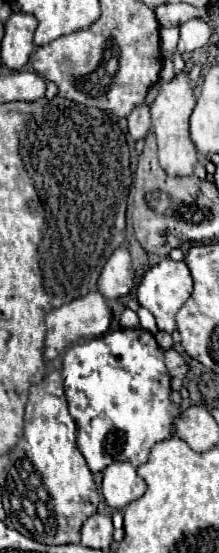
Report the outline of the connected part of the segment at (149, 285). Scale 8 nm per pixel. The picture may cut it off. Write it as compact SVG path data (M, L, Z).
M164 258L160 264L152 266L144 274L144 278L138 286L140 306L148 308L154 314L158 330L164 330L164 332L174 332L176 312L184 306L184 302L190 298L190 294L192 294L192 276L190 276L186 262L176 262L176 260L170 260L170 258Z

